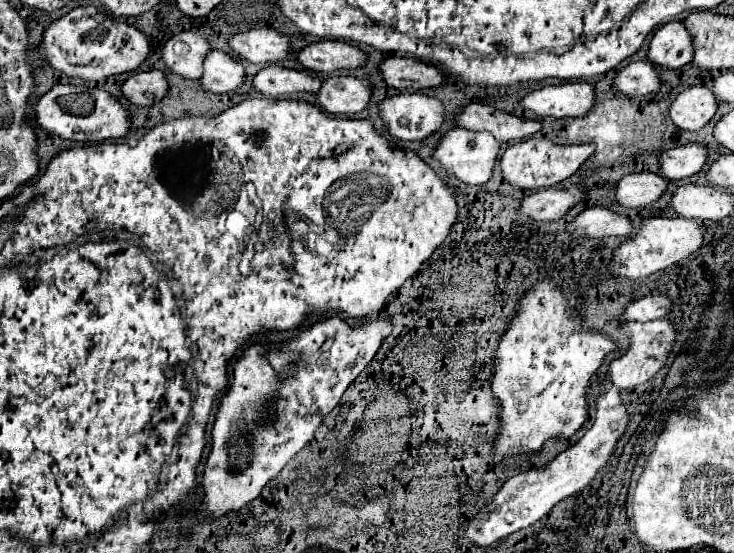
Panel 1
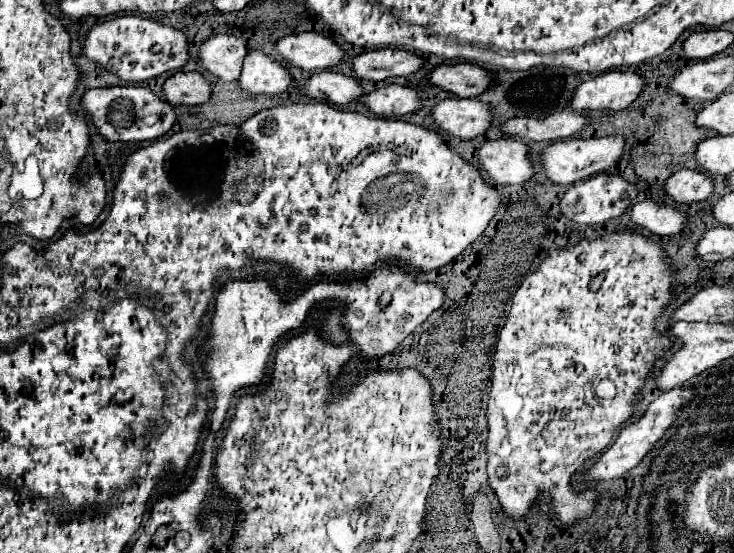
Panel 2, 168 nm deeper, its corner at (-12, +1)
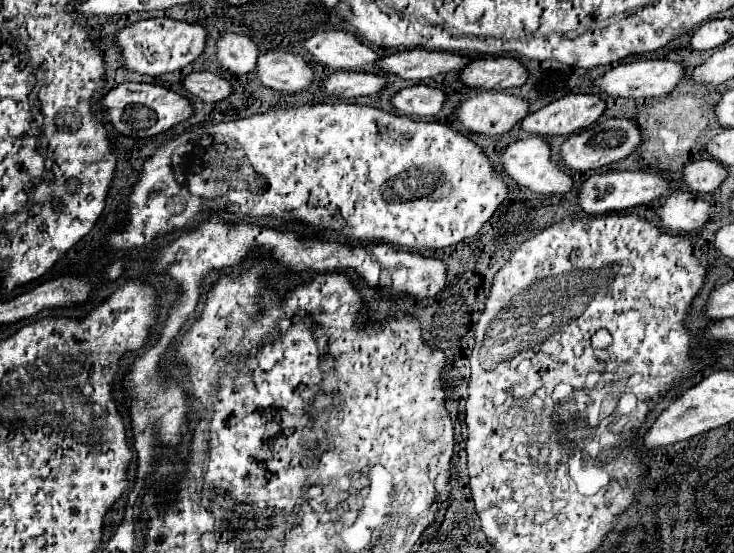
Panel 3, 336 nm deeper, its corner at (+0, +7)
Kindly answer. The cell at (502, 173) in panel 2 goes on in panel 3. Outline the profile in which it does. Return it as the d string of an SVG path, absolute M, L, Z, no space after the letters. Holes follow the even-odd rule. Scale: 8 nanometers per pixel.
M528 136L528 138L522 138L522 140L516 140L516 142L508 144L500 152L500 162L502 162L504 172L514 182L518 182L520 186L526 186L534 192L540 192L540 194L566 194L566 192L572 190L574 180L550 160L550 146L546 144L546 140L542 136Z

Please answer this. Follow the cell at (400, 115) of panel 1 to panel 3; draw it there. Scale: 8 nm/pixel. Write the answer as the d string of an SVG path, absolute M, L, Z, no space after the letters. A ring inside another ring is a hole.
M480 92L464 98L454 110L456 120L476 134L504 134L524 118L528 106L522 98L502 92Z

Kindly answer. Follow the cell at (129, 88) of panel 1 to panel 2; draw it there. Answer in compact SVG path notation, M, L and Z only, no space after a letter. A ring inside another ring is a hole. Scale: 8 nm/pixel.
M178 72L166 80L164 94L172 106L206 104L212 96L212 84L200 72Z

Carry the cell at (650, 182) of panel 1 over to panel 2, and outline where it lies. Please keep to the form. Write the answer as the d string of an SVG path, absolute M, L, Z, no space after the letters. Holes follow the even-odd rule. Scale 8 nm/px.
M684 168L668 178L664 190L670 198L674 198L676 202L682 202L682 204L702 202L712 196L714 180L702 170Z

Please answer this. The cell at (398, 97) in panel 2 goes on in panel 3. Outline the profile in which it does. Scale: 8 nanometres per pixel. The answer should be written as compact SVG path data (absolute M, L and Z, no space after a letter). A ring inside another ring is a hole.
M416 84L392 94L390 104L404 116L434 116L444 104L444 94L426 84Z

